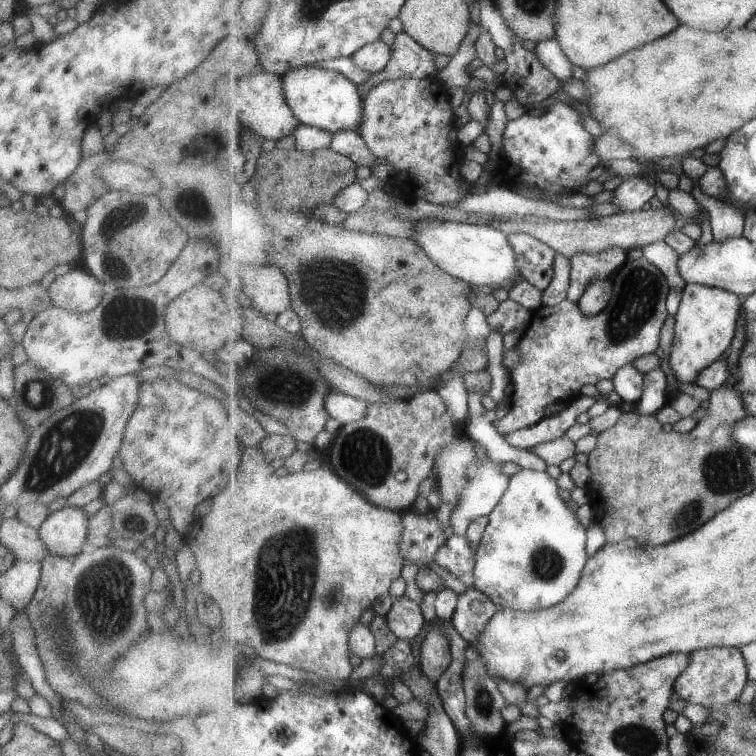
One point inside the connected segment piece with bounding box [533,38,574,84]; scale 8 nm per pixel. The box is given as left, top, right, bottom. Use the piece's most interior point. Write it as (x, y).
(550, 52)

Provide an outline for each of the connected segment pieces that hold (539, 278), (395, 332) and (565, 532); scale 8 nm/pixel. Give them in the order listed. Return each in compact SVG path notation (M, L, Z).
M515 233L508 236L508 241L516 252L523 278L544 291L552 283L559 253L530 234Z
M279 147L261 154L258 160L256 174L253 178L253 184L250 187L250 194L254 199L255 206L260 210L262 218L268 226L270 234L269 260L271 265L279 265L287 278L290 280L290 291L293 297L293 306L295 312L301 317L302 332L306 341L317 349L325 358L330 358L336 363L342 364L345 368L356 372L370 383L375 385L409 385L414 387L428 387L434 383L443 373L455 366L458 358L463 352L466 340L466 320L467 314L471 312L470 303L471 284L447 274L442 268L439 268L433 259L427 254L424 248L421 248L413 239L394 237L381 233L364 233L363 231L352 231L341 224L321 223L319 219L313 218L314 210L320 203L332 202L332 198L346 186L352 185L359 180L357 174L356 162L353 162L347 155L340 155L331 148L317 149L311 152L300 151L293 148L291 150L280 149Z
M521 469L511 477L509 488L489 516L477 551L474 586L485 592L498 607L516 611L537 611L559 604L570 596L581 580L590 559L587 528L577 520L577 512L559 496L559 484L547 472Z

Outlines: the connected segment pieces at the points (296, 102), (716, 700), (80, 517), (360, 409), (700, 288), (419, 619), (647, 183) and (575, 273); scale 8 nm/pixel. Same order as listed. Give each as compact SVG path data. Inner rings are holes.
M301 65L283 76L285 96L303 125L311 125L335 134L339 131L360 130L364 115L364 98L358 84L333 70Z
M740 647L696 650L690 654L690 665L675 680L675 691L687 704L703 705L710 709L715 705L728 705L737 701L745 690L748 677L746 658Z
M65 504L49 513L37 532L49 555L73 556L86 549L88 516L82 507Z
M333 390L327 395L327 410L333 419L347 425L367 418L369 404L363 399Z
M687 283L675 315L674 338L671 346L670 368L681 382L698 384L702 370L729 352L742 313L742 298L731 291L697 283Z
M399 597L388 614L391 630L399 639L411 640L421 632L425 618L421 604L405 597Z
M646 175L628 177L614 190L614 197L610 203L617 205L619 212L635 212L641 210L655 194L656 184Z
M611 247L600 253L579 253L572 260L568 299L579 304L580 298L597 279L614 278L628 262L628 252Z

